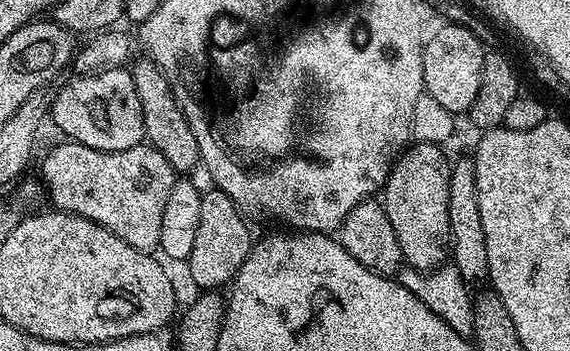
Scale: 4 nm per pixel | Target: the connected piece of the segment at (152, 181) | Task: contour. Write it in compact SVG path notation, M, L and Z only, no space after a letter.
M65 139L62 140L62 142L62 145L55 146L54 149L42 159L41 174L39 174L40 180L47 190L47 197L53 200L52 208L62 213L74 213L83 219L91 219L95 223L103 226L107 231L119 235L119 239L123 239L123 243L131 243L131 247L144 249L146 251L156 250L159 246L159 231L163 227L163 211L167 207L167 199L171 196L171 187L175 180L171 163L167 163L167 159L163 159L161 152L154 149L153 146L148 143L142 143L135 147L127 147L127 151L99 151L98 149L92 149L72 139Z

